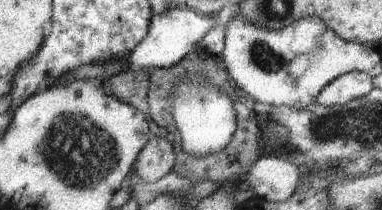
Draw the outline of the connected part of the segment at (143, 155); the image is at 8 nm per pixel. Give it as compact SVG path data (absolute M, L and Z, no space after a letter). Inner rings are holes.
M152 138L148 146L140 152L136 172L144 181L150 183L160 182L176 168L176 148L170 140Z

